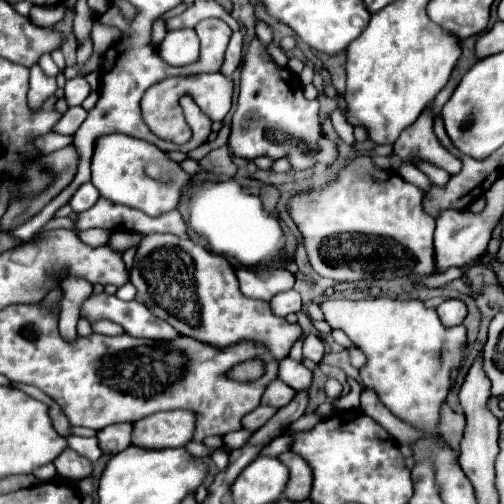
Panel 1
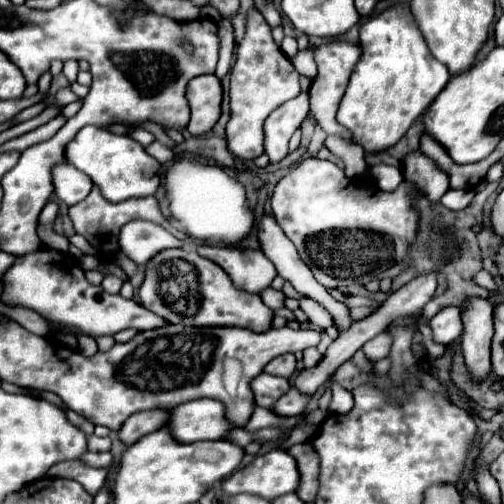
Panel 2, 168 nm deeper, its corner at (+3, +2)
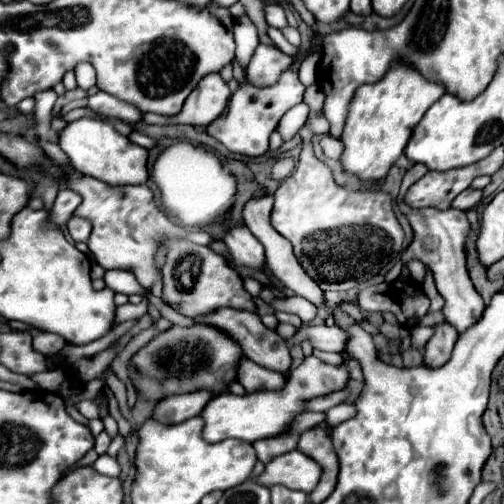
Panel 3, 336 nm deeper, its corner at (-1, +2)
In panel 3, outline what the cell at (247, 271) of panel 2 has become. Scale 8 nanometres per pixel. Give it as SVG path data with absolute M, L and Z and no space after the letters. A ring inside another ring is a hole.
M246 226L228 230L224 236L224 244L236 266L244 266L244 268L258 270L258 272L264 270L264 266L266 266L264 246L250 234L250 230Z

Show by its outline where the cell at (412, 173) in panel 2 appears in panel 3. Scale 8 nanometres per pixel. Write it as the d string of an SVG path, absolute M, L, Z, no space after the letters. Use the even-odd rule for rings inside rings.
M414 164L402 178L402 186L400 186L400 194L398 194L398 206L400 210L406 214L406 218L410 220L410 226L414 230L414 240L412 244L402 252L402 272L400 278L408 280L410 278L410 270L408 270L408 262L410 260L420 260L422 264L426 264L436 280L436 288L442 294L442 298L446 300L444 304L444 318L446 322L450 322L452 326L456 326L456 330L462 334L462 330L468 330L468 326L474 326L480 320L480 314L484 314L484 300L482 296L476 292L468 270L466 270L466 252L464 252L464 242L466 242L466 234L470 232L470 224L466 220L466 212L449 208L447 210L436 210L436 208L424 208L424 210L412 210L412 206L408 206L404 202L404 194L406 190L420 180L424 174L428 172L428 168L424 164Z

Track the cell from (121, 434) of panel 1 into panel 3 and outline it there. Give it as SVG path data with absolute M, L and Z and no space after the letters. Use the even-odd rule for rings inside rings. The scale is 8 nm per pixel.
M200 390L196 394L180 394L180 396L164 398L154 406L152 418L156 418L156 422L164 422L164 424L184 422L192 416L198 416L210 398L212 398L212 394L208 394L206 390Z

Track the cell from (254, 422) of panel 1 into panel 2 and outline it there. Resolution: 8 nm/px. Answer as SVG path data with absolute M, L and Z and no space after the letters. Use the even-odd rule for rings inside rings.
M296 370L292 376L288 379L290 383L290 390L276 402L274 406L274 414L284 414L284 416L298 416L302 412L306 412L306 406L308 402L312 400L312 396L308 394L302 394L298 388L291 388L294 386L294 381L297 378L300 370Z

